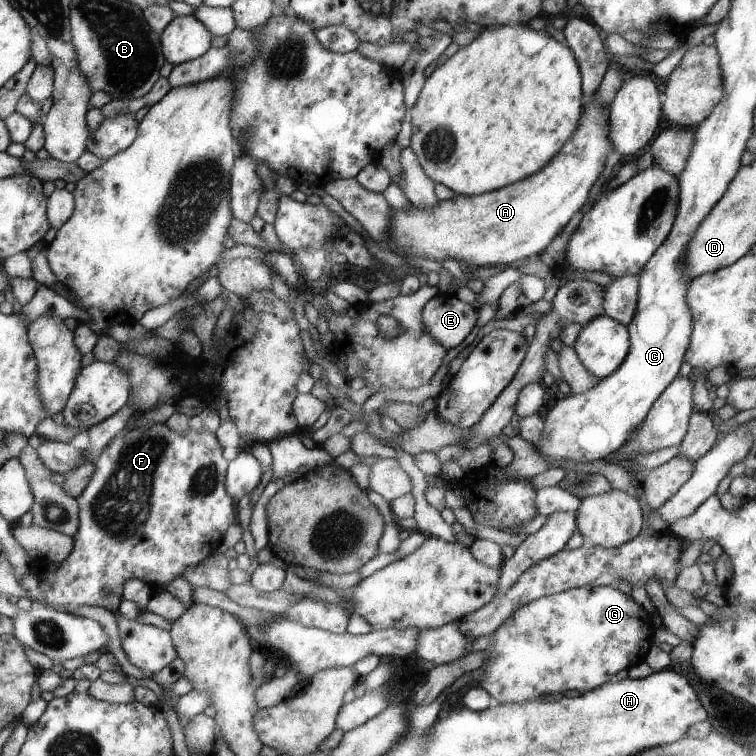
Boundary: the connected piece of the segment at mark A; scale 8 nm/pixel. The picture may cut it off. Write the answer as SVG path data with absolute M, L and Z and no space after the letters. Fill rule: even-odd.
M594 92L594 96L592 96L592 102L590 102L590 104L588 104L588 106L584 108L583 117L579 121L579 128L576 128L575 135L571 137L572 140L568 140L567 141L568 144L564 144L564 148L560 150L560 156L556 156L556 160L554 160L552 164L548 164L547 167L542 168L539 172L536 172L535 175L528 176L527 179L523 179L523 180L517 181L516 183L510 184L509 186L500 188L499 191L491 191L488 193L483 193L482 195L455 195L453 198L448 198L448 200L441 200L438 206L434 206L434 208L430 208L430 210L418 210L418 208L414 208L413 205L412 205L412 208L408 208L408 210L394 210L394 216L392 216L392 244L394 244L396 248L400 248L400 250L403 251L402 256L404 256L404 258L405 258L405 255L409 254L411 256L416 256L416 257L422 256L422 257L425 257L426 259L431 259L432 261L439 261L440 263L442 263L445 259L453 258L459 262L466 262L469 266L472 265L473 269L484 267L487 264L490 264L490 266L493 266L493 267L502 265L502 267L506 268L507 266L513 266L523 262L524 259L528 258L532 254L537 254L538 252L544 251L544 249L546 249L548 246L548 242L550 242L550 240L554 240L556 236L562 233L562 230L568 224L568 220L570 220L570 216L572 216L574 212L577 213L578 210L580 210L580 208L584 206L584 198L588 198L588 192L590 192L590 188L592 188L592 184L594 184L594 180L598 178L598 174L600 174L600 172L602 172L602 168L604 168L604 162L606 162L606 154L608 154L608 152L612 150L612 138L611 138L612 128L611 128L611 116L609 114L609 111L611 109L610 109L610 106L604 107L598 100L596 100L595 96L596 96L596 92Z

